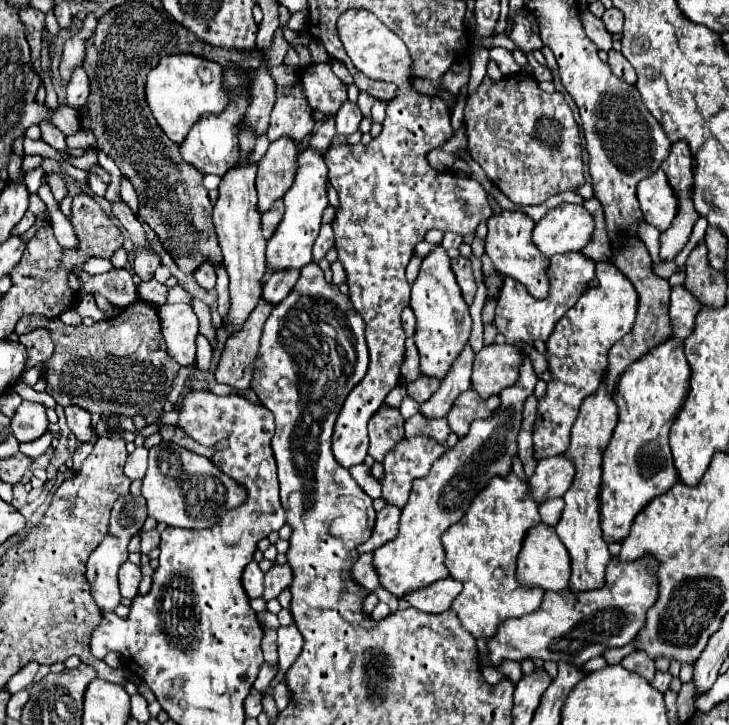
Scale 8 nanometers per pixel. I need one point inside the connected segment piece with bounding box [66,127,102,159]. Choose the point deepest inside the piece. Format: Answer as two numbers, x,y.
84,139

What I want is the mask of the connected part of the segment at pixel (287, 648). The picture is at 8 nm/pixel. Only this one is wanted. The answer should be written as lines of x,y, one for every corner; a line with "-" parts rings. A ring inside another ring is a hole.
292,625
288,627
278,627
278,665
280,665
280,673
278,677
272,681
272,687
280,681
284,681
284,673
288,671
288,667
294,663
294,659
298,657
298,653
302,651
302,635
298,629
294,629

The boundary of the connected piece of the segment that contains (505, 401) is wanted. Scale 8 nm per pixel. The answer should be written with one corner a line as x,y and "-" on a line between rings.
526,357
516,385
500,393
502,403
498,413
490,419
474,421
470,425
470,433
462,437
454,449
448,449
426,477
414,479
410,499
402,509
398,535
374,551
372,557
372,567
378,573
380,587
390,591
396,599
448,577
440,537
446,529
450,529
450,525
462,519
482,485
486,485
494,475
506,475
512,471
512,457
518,453
516,437
522,423
522,407
526,397
532,395
536,381
538,377

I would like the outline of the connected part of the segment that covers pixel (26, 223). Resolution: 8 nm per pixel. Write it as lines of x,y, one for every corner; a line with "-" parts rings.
27,211
20,222
13,228
11,235
24,234
33,224
36,217
31,211

